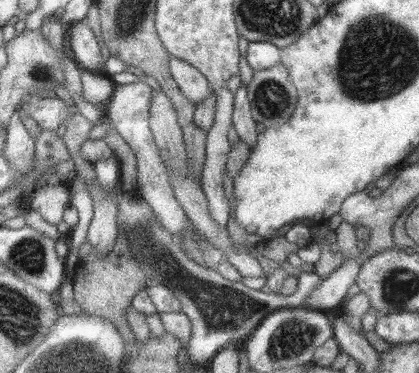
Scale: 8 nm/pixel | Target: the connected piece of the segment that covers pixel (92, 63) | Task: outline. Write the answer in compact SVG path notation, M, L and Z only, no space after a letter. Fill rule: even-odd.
M87 19L75 22L70 27L71 56L74 57L78 70L95 75L106 75L102 68L103 53L95 33L88 26Z

